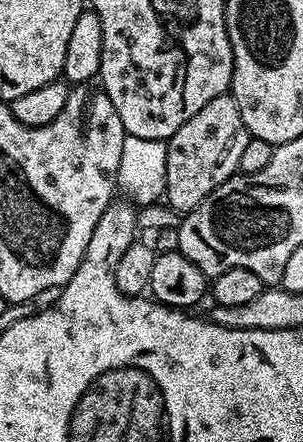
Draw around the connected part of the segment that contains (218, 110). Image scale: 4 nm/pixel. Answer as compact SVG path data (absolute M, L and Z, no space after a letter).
M227 93L208 101L196 117L188 117L167 142L167 185L165 202L174 211L185 213L196 209L224 181L233 179L244 145L252 138L240 117L233 94Z

